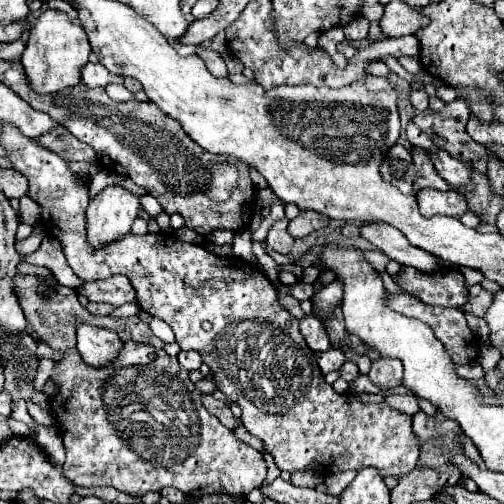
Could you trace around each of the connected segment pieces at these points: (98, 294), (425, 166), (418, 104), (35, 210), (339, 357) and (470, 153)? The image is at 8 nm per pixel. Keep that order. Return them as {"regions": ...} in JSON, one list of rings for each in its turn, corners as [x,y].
{"regions":[[[[112,276],[108,280],[98,280],[98,282],[86,282],[78,294],[86,296],[90,302],[106,302],[112,304],[114,308],[136,302],[136,292],[126,276]]],[[[414,148],[412,150],[412,158],[414,158],[414,168],[416,168],[416,176],[414,176],[414,188],[422,190],[422,188],[438,188],[438,190],[450,190],[450,184],[446,184],[446,180],[442,180],[438,176],[438,172],[434,172],[434,166],[430,162],[430,158],[422,152],[422,148]]],[[[416,90],[416,92],[410,92],[410,102],[416,110],[424,112],[428,108],[428,94],[424,90]]],[[[27,195],[20,198],[19,201],[19,221],[31,226],[35,225],[41,218],[42,209],[40,205]]],[[[330,348],[330,350],[318,354],[318,366],[320,366],[322,374],[328,374],[332,370],[340,370],[344,362],[346,362],[344,352],[338,348]]],[[[454,100],[454,102],[450,102],[444,110],[440,110],[440,112],[434,112],[434,114],[416,114],[414,118],[412,118],[412,122],[438,146],[438,148],[442,148],[442,150],[446,150],[452,158],[456,158],[456,160],[460,160],[460,162],[478,162],[478,160],[482,160],[482,156],[484,158],[490,158],[494,152],[490,152],[490,150],[486,150],[482,144],[478,144],[478,142],[474,142],[470,136],[468,136],[468,132],[466,132],[466,122],[468,122],[468,118],[470,118],[470,108],[466,108],[466,100]]]]}

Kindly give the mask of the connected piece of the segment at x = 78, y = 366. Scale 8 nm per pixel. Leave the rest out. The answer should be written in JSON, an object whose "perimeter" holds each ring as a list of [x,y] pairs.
{"perimeter":[[[126,342],[120,356],[104,368],[84,364],[78,350],[72,348],[64,360],[56,362],[52,380],[60,388],[58,396],[52,398],[52,410],[56,410],[66,448],[64,476],[76,486],[114,486],[134,496],[174,486],[190,498],[202,498],[206,494],[246,498],[254,488],[260,488],[266,478],[262,454],[240,442],[232,430],[222,426],[218,418],[202,406],[202,392],[190,382],[188,370],[162,348]]]}

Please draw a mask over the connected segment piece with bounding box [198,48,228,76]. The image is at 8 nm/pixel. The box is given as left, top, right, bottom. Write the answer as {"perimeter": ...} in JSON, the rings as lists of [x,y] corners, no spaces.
{"perimeter":[[[200,48],[198,50],[198,56],[202,56],[202,60],[206,62],[208,70],[214,74],[214,76],[228,76],[228,70],[226,70],[226,64],[222,60],[222,56],[214,50],[208,50],[208,48]]]}

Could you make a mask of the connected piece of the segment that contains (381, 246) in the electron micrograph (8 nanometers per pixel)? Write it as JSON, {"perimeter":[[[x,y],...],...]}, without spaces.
{"perimeter":[[[362,224],[360,236],[402,266],[414,266],[420,272],[436,272],[442,268],[436,256],[412,246],[400,230],[390,228],[388,224]]]}

